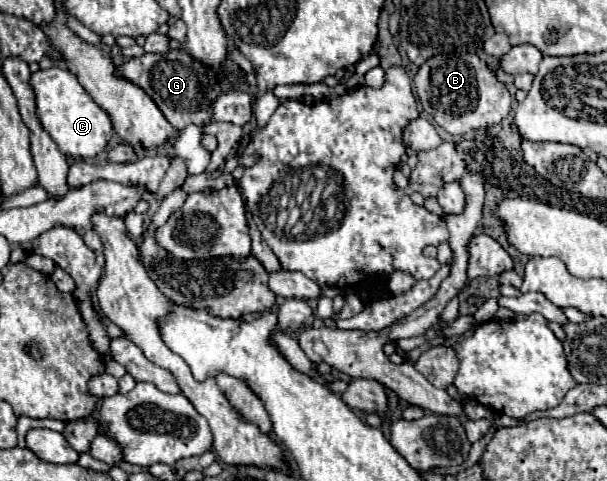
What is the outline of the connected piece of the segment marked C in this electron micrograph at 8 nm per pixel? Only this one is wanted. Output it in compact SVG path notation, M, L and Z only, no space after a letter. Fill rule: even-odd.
M51 67L45 71L37 71L31 75L31 87L37 99L37 115L43 129L57 143L59 151L71 157L95 157L109 145L113 137L113 121L107 111L103 111L91 95L83 89L77 77L69 69Z

